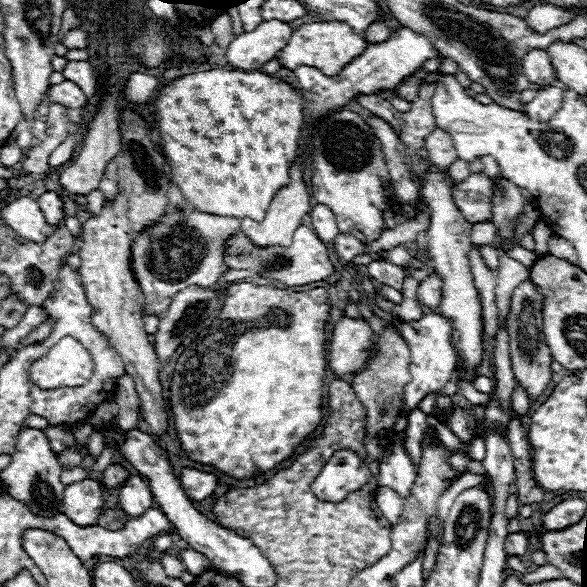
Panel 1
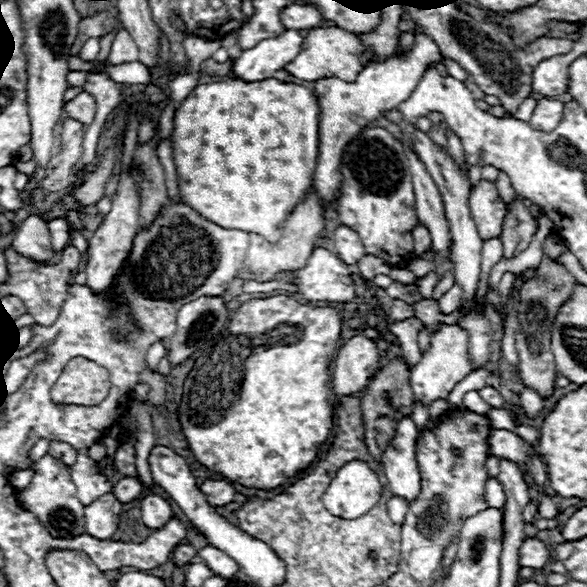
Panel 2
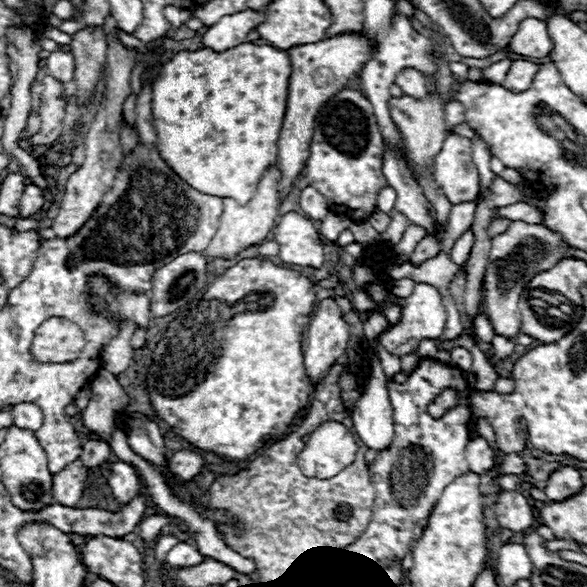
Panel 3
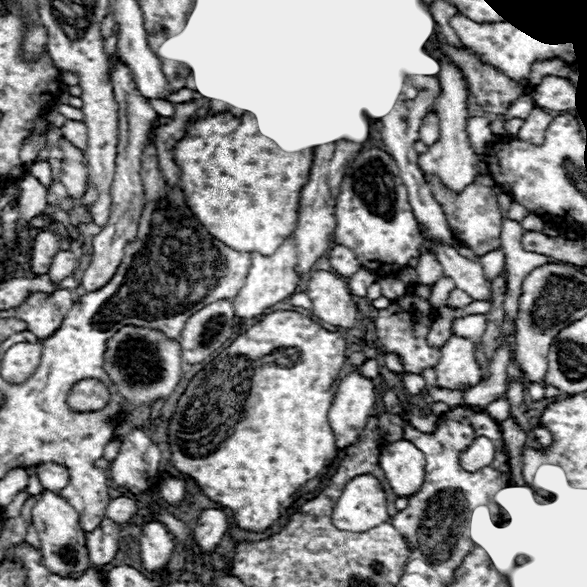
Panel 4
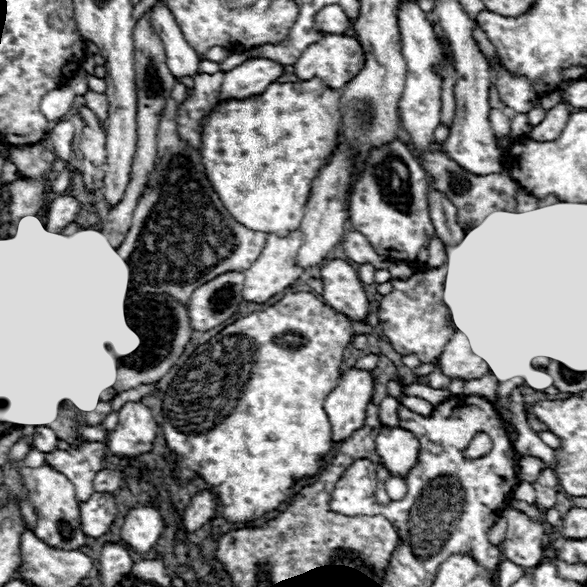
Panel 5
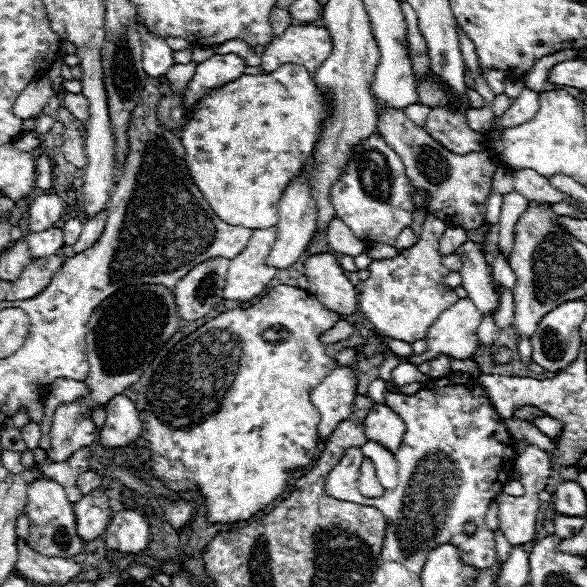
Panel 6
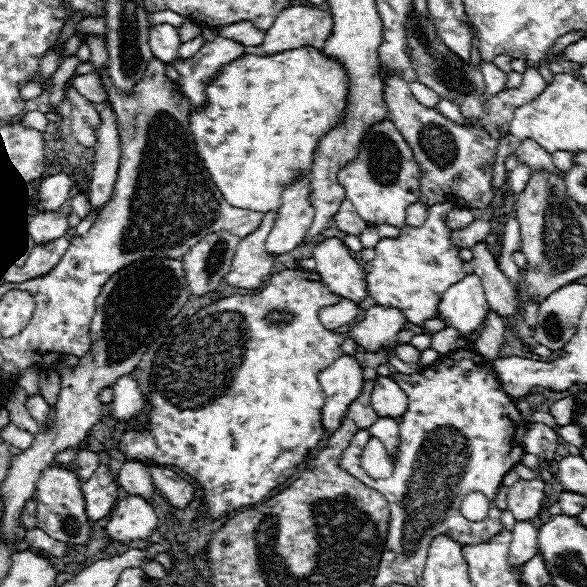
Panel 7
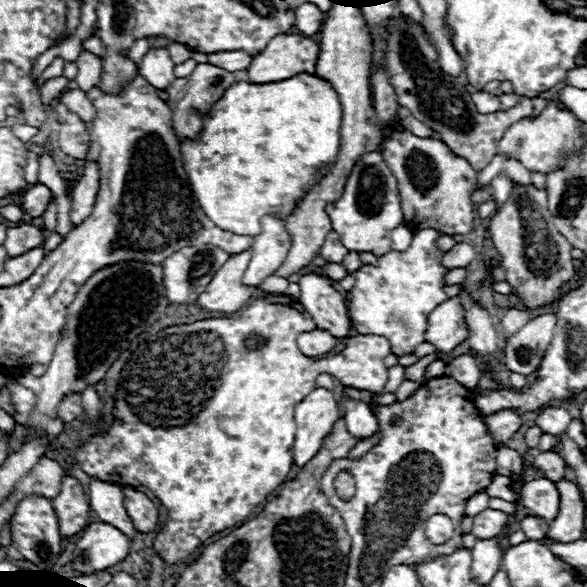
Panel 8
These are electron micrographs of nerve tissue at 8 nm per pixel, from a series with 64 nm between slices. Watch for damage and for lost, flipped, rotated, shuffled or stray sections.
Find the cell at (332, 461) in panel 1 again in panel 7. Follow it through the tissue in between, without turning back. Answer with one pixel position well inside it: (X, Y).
(461, 434)

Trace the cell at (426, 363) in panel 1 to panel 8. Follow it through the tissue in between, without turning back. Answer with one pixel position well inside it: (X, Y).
(445, 328)

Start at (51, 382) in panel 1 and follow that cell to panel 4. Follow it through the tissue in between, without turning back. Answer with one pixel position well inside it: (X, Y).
(80, 400)

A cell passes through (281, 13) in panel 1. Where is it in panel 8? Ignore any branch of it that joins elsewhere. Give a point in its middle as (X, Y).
(309, 19)

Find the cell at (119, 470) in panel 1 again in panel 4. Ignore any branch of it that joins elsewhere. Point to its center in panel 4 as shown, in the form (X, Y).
(121, 510)

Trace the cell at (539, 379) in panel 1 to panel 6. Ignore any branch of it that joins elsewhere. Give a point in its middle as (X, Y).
(551, 268)

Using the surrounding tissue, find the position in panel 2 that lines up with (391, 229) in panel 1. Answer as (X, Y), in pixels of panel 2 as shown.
(417, 250)

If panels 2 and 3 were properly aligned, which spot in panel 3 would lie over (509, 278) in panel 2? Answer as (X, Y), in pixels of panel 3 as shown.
(479, 241)

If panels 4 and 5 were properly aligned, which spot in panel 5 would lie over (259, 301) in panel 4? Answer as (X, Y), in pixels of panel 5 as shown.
(267, 280)

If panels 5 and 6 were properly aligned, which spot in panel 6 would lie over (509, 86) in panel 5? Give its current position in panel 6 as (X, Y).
(482, 67)

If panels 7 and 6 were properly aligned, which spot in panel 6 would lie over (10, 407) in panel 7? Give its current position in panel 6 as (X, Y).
(4, 427)

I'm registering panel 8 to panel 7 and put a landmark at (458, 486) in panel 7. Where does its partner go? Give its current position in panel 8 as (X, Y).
(422, 510)

